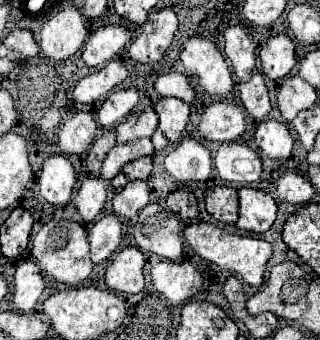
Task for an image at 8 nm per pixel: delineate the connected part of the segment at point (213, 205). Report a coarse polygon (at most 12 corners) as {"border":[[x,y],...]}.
{"border":[[229,186],[205,190],[207,212],[235,224],[239,202]]}

